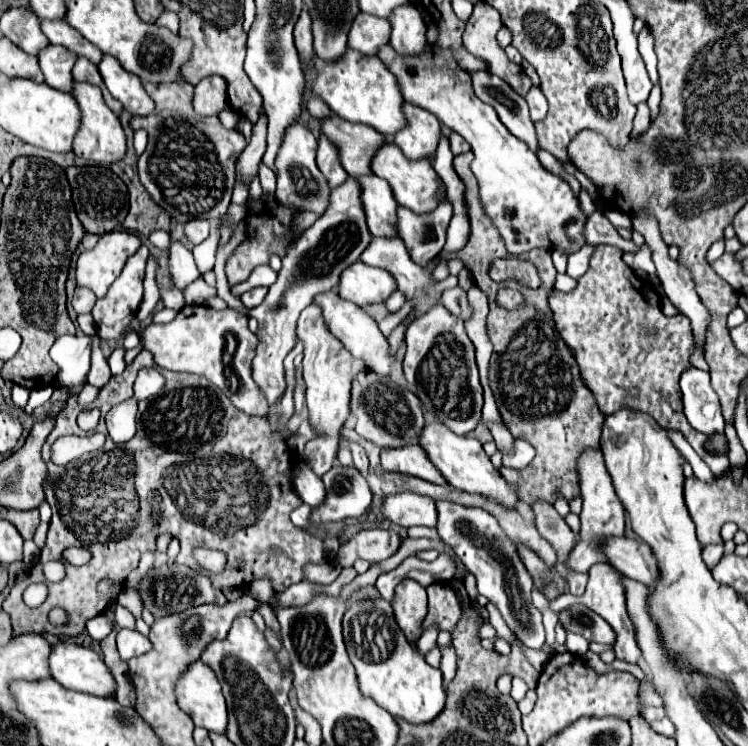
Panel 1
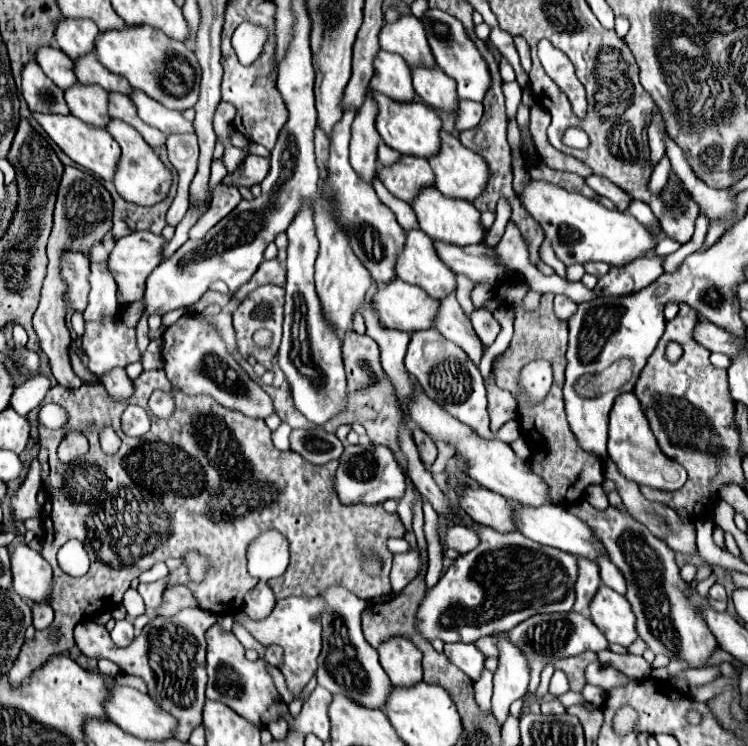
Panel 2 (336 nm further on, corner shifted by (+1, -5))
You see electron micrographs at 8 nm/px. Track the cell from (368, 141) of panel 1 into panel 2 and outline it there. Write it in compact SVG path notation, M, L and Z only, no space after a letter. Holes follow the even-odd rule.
M400 155L394 165L380 167L378 177L384 187L402 201L412 201L416 189L434 185L434 175L428 161L414 155Z

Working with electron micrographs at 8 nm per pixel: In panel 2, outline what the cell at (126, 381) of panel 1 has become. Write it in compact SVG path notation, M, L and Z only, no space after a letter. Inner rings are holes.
M162 369L142 371L142 375L134 379L134 395L128 401L114 401L106 393L102 383L82 383L82 387L76 391L68 391L56 385L56 387L50 387L42 403L36 409L32 409L32 417L38 417L38 411L46 403L58 403L68 413L68 423L62 429L48 429L44 425L38 425L38 433L40 433L38 457L44 459L42 483L48 495L48 501L42 513L42 525L46 535L46 539L42 541L42 557L54 569L52 593L48 597L48 603L54 609L54 621L50 625L50 633L58 629L60 639L58 643L50 643L48 639L36 639L36 637L32 641L26 641L20 649L20 655L14 661L14 667L8 671L12 685L20 685L24 679L28 679L30 673L36 667L40 667L48 657L66 653L68 649L72 649L76 645L72 635L74 627L84 617L92 619L100 613L108 613L114 607L118 607L132 579L136 579L142 571L150 569L158 561L166 561L172 557L182 559L188 551L196 551L206 559L210 559L208 577L204 577L200 583L190 581L188 567L182 563L178 571L170 575L170 585L174 583L186 585L194 593L198 607L204 611L210 611L216 615L230 615L240 611L246 593L258 583L258 579L250 577L246 569L246 549L258 535L270 529L280 531L290 541L290 565L286 573L268 583L276 599L284 599L290 595L312 597L332 585L346 587L350 593L358 595L364 601L370 601L374 597L380 597L392 591L392 585L390 585L392 553L386 551L386 539L404 537L406 531L404 531L404 525L400 523L400 517L396 513L394 515L384 513L382 505L350 505L350 507L342 505L332 487L336 461L330 461L326 465L312 465L294 451L276 449L272 443L270 429L262 419L248 419L238 411L224 409L210 395L186 395L180 389L172 387L172 383L168 381ZM154 389L174 395L174 403L176 403L174 413L168 419L150 415L152 429L146 435L142 435L140 439L126 437L120 431L122 411L126 409L128 403L136 403L148 411L148 399ZM70 425L84 425L82 431L86 433L86 437L90 437L90 451L80 459L80 463L62 463L56 455L58 443L62 441ZM104 425L112 425L122 439L122 447L114 455L106 455L100 449L98 431ZM70 539L82 541L84 549L90 555L90 569L84 577L70 577L58 567L56 553ZM368 553L378 555L382 563L382 571L378 577L370 577L362 569L362 557Z

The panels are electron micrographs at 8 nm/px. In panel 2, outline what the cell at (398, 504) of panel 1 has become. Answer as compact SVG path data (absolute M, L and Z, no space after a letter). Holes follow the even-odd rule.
M452 525L444 533L444 543L448 547L456 549L458 553L464 553L464 551L472 551L472 547L476 547L478 539L472 529L468 529L464 525Z

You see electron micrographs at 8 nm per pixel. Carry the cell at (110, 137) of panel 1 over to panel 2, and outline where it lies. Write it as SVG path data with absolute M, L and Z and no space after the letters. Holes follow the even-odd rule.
M110 119L106 129L114 137L114 141L122 147L122 155L114 169L114 183L116 183L118 193L126 201L136 203L136 205L154 205L154 203L162 201L170 189L172 175L164 167L164 163L158 159L154 149L142 139L142 135L136 129L132 129L128 123L124 123L120 119Z

